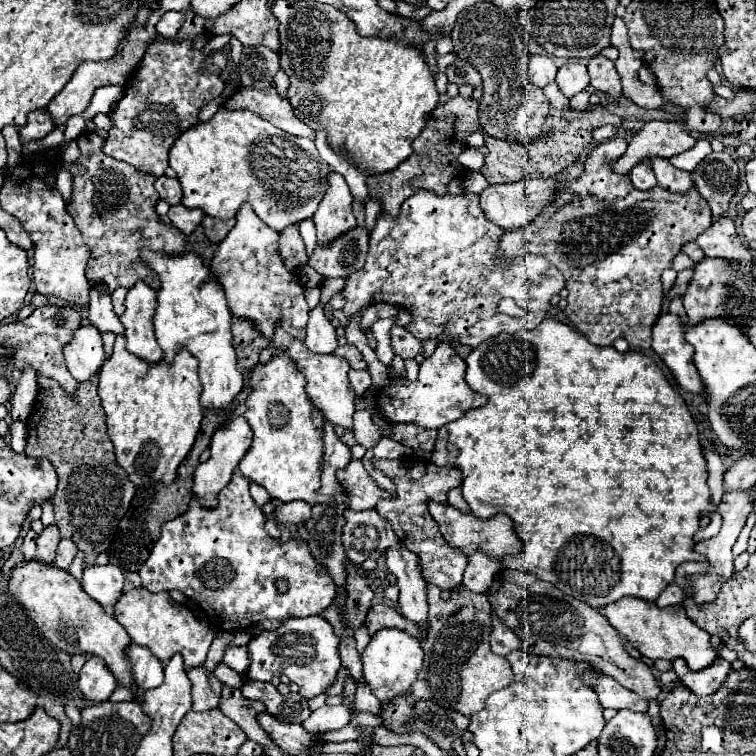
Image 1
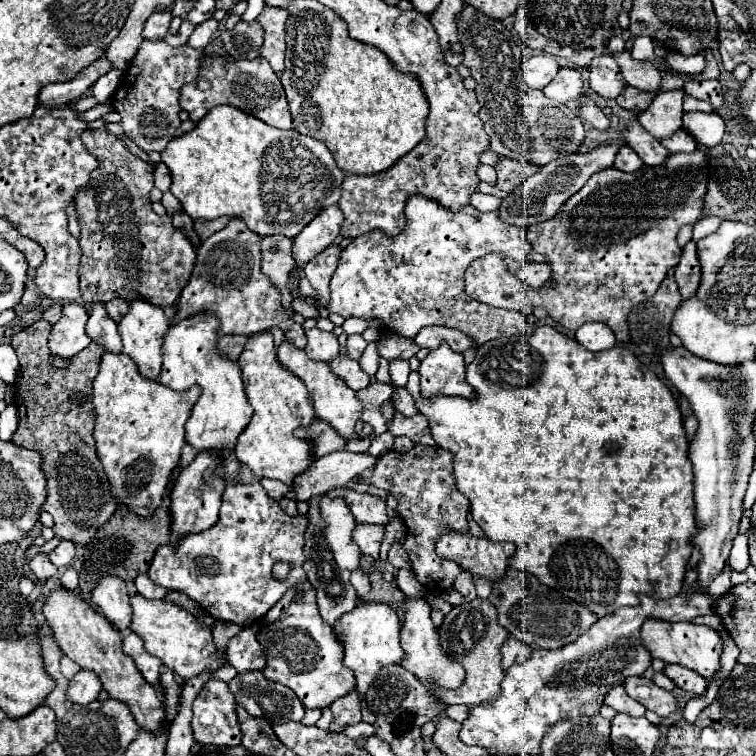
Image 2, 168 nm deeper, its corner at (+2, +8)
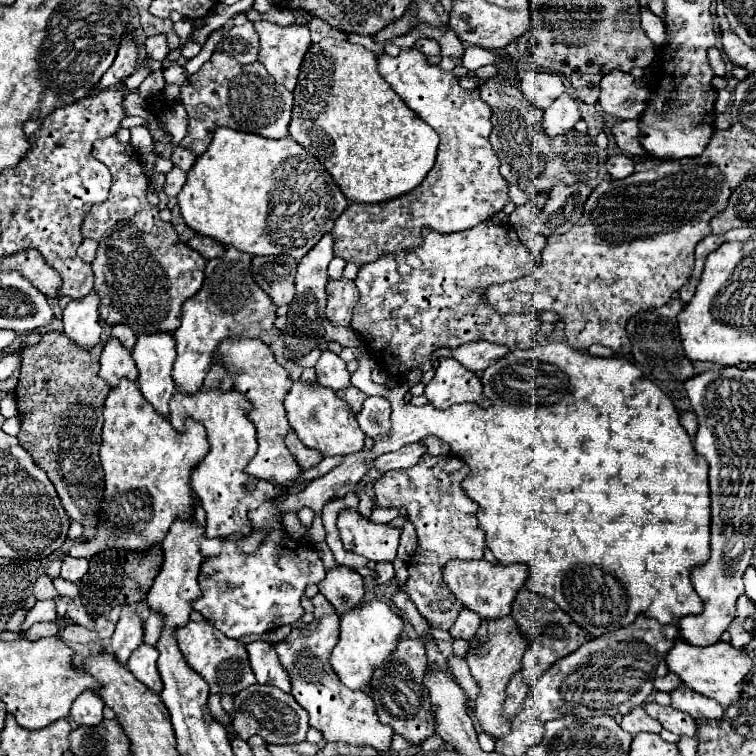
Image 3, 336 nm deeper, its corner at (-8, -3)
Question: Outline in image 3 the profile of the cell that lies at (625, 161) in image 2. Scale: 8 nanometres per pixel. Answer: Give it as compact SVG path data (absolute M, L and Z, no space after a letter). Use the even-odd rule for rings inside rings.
M617 154L617 156L609 156L605 166L607 166L607 172L611 174L611 178L625 178L633 172L635 162L623 154Z

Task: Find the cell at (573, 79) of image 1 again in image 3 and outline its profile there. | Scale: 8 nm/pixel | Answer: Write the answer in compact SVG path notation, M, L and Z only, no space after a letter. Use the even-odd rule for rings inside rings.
M563 94L545 110L541 128L545 136L553 138L559 134L567 134L579 120L581 120L581 112L579 112L577 100Z

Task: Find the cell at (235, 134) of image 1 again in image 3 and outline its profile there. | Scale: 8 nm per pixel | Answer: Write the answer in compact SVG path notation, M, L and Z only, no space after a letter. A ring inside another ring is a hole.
M217 128L211 146L199 156L187 172L187 182L179 192L181 216L191 230L209 236L223 246L233 246L251 256L289 254L297 262L333 230L335 220L349 204L343 192L325 172L323 164L299 146L291 136L269 140L257 134L245 134L231 128Z

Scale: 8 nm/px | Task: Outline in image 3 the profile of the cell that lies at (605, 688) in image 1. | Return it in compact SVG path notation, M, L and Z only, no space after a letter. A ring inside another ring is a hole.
M635 706L627 716L623 716L621 728L625 732L633 734L633 736L639 734L639 732L655 732L655 734L659 734L663 730L663 726L643 710L643 706Z

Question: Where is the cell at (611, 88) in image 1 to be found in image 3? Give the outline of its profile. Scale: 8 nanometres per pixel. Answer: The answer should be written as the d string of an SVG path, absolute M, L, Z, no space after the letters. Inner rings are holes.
M609 72L601 80L599 104L607 114L615 118L637 120L645 110L647 96L649 96L647 86L635 80L631 74Z

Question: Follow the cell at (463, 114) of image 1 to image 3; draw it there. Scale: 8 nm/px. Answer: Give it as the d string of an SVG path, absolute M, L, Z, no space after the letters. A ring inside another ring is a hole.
M415 48L401 50L397 58L381 52L377 60L381 76L405 104L439 134L441 142L435 166L415 190L383 204L349 204L335 220L335 228L331 230L335 240L333 252L357 266L369 264L385 254L417 248L423 228L439 234L469 230L501 212L509 202L507 182L499 174L499 158L489 144L493 112L491 106L481 100L479 88L461 88L453 72L431 66L427 56Z

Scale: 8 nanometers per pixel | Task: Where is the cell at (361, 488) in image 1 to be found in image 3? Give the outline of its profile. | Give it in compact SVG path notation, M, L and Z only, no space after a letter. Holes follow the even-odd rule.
M341 510L337 520L343 548L373 562L393 562L399 546L399 528L371 522L359 512Z

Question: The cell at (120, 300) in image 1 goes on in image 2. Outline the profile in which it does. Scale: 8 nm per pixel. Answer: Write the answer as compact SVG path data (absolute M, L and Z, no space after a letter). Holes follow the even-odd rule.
M115 297L113 301L107 301L105 303L105 309L107 309L107 313L109 313L111 319L119 321L125 315L125 311L127 311L127 301L121 299L121 297Z

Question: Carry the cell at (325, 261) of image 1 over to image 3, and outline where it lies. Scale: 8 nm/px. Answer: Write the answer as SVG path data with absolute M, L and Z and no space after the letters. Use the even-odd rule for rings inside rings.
M343 278L343 280L329 280L327 284L327 308L325 316L333 326L349 326L351 324L351 312L357 304L357 286L355 282Z

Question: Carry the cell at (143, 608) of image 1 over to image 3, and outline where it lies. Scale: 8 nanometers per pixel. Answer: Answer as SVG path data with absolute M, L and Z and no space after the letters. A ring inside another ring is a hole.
M189 622L187 626L177 630L179 648L187 660L187 664L205 678L211 688L211 694L231 694L235 696L243 688L255 684L255 676L249 666L249 656L245 644L239 640L227 638L223 632L213 628L209 622Z

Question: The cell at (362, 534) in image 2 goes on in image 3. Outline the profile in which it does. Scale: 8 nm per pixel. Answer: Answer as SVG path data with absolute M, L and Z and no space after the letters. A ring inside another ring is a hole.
M379 562L377 566L375 566L375 572L377 572L377 580L375 580L375 584L387 584L395 574L393 574L393 564L389 564L389 562Z

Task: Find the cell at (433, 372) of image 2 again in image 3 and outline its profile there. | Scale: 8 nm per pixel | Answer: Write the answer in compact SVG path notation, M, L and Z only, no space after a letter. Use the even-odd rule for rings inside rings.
M439 358L433 380L425 386L425 398L439 410L463 402L483 402L481 380L455 358Z

